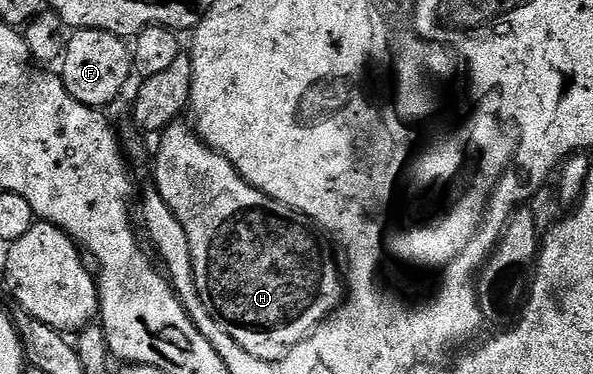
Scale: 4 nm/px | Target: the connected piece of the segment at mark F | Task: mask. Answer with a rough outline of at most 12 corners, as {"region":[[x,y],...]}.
{"region":[[75,30],[60,56],[76,101],[106,106],[132,79],[120,35]]}

